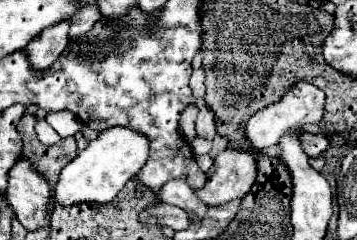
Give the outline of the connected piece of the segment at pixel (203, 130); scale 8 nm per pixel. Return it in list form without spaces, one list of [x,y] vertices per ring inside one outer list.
[[[197,99],[197,107],[199,107],[199,115],[197,115],[195,122],[196,133],[199,137],[213,140],[217,134],[215,113],[205,105],[203,99]]]

